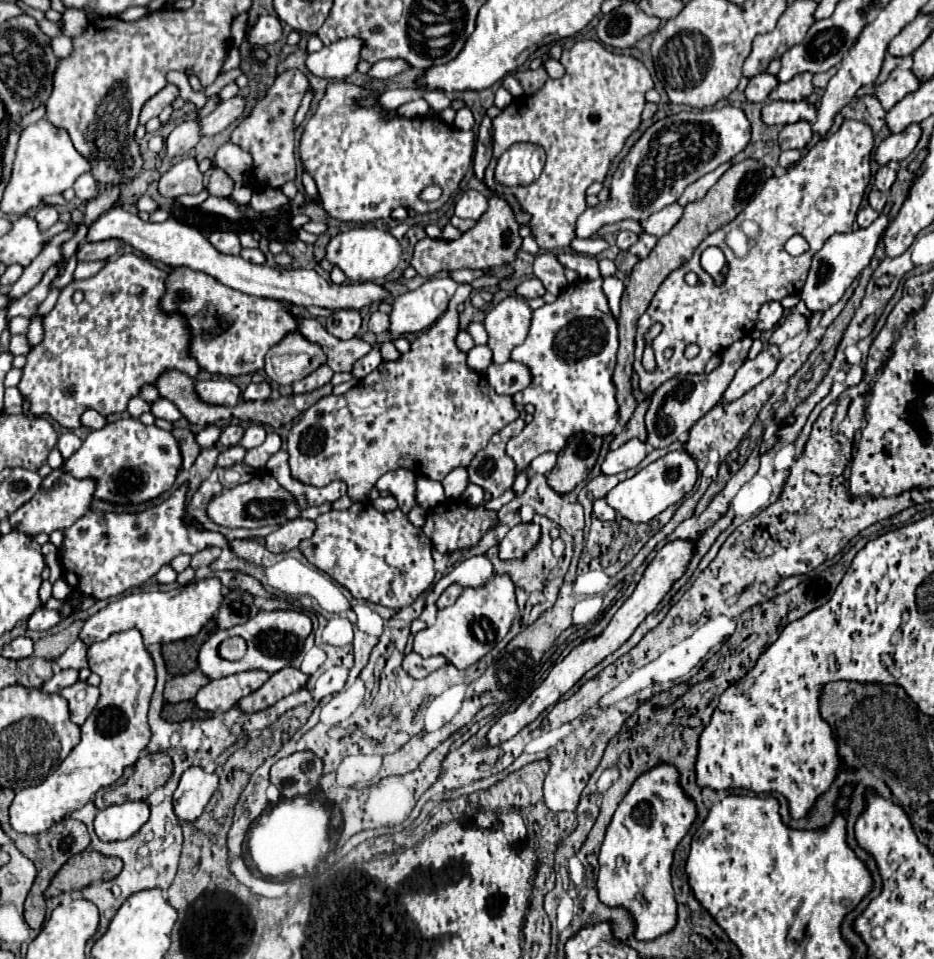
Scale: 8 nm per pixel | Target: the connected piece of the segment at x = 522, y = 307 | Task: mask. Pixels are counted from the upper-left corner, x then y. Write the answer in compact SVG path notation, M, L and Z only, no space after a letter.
M517 296L499 302L485 318L483 326L489 334L489 348L493 350L493 362L505 364L511 358L511 350L527 338L531 322L531 308L527 300Z

